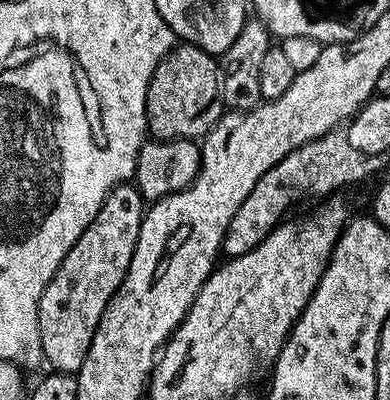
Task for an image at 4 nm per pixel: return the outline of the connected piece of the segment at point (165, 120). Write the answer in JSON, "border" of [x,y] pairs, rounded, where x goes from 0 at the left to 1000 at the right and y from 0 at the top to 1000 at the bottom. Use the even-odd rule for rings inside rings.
{"border":[[[459,105],[426,130],[379,203],[374,313],[397,350],[515,350],[574,285],[564,245],[564,158],[490,108]]]}

